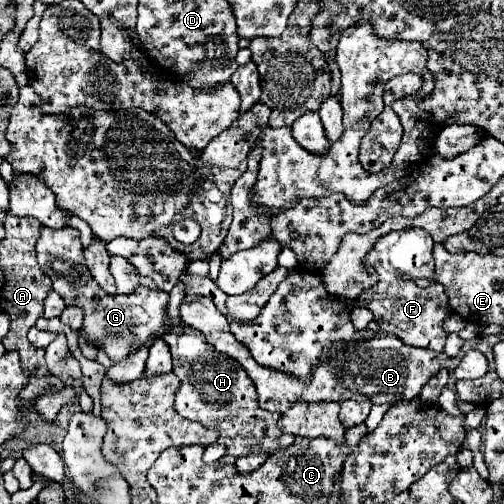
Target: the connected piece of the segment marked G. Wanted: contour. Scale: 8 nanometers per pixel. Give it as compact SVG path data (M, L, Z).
M64 226L60 230L42 228L38 244L38 264L50 276L52 288L62 296L66 304L80 306L84 310L84 336L94 348L106 350L112 362L124 360L130 352L140 348L154 330L158 330L162 324L168 322L166 330L172 330L174 326L182 326L182 320L168 320L166 318L166 302L168 294L164 290L150 290L150 288L138 288L132 296L108 296L92 276L88 276L82 244L80 244L80 232Z

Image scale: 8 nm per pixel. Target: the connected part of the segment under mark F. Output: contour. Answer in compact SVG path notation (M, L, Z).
M422 228L392 232L376 240L374 248L364 256L364 264L366 266L372 264L376 268L380 282L374 288L366 288L356 302L360 306L366 306L374 314L374 320L378 322L382 332L398 336L408 346L442 352L448 336L442 328L442 322L444 318L450 316L444 286L438 282L430 282L430 286L420 288L412 280L404 278L404 276L426 278L426 280L434 278L432 246L434 246L432 236L428 236L428 232L422 232Z

